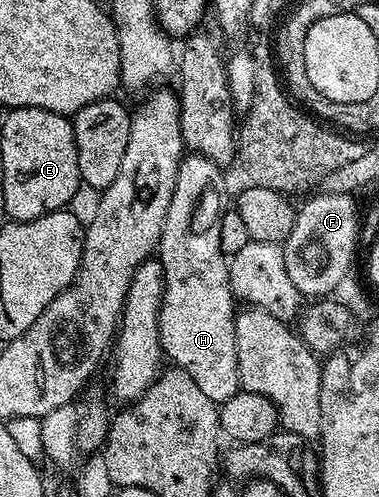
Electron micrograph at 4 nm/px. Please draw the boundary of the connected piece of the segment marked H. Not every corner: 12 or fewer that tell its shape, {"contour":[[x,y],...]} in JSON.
{"contour":[[188,152],[157,250],[159,346],[216,403],[240,392],[227,181]]}

